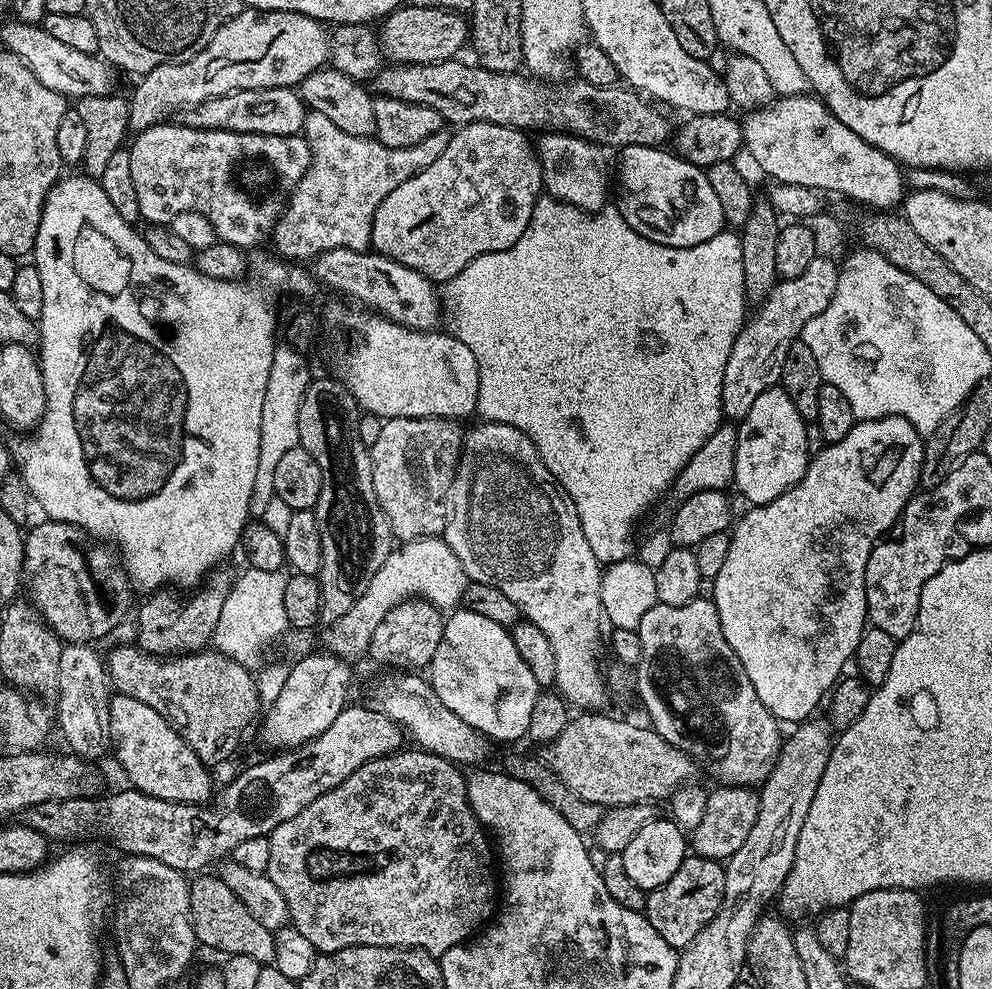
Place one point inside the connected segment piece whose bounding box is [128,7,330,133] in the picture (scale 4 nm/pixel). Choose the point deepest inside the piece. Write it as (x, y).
(273, 49)

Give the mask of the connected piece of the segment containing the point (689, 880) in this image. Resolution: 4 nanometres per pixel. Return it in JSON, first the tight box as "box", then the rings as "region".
{"box":[646,854,725,950],"region":[[[689,854],[674,870],[670,882],[658,886],[646,896],[646,915],[650,926],[668,945],[677,950],[688,948],[698,934],[718,914],[724,893],[725,865],[705,856]]]}

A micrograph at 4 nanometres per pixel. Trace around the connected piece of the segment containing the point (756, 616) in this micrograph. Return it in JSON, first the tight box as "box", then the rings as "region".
{"box":[710,416,924,722],"region":[[[887,416],[881,420],[862,420],[855,424],[842,438],[842,442],[826,444],[824,449],[815,453],[808,461],[808,468],[803,478],[790,490],[786,490],[774,502],[758,504],[749,507],[744,517],[735,521],[730,532],[730,551],[726,553],[726,562],[722,570],[718,570],[716,579],[711,581],[710,599],[716,604],[716,613],[722,622],[722,634],[730,644],[730,650],[738,654],[738,662],[742,662],[742,670],[746,670],[746,678],[750,678],[755,693],[762,700],[762,706],[770,710],[770,714],[781,722],[803,722],[813,715],[812,712],[836,687],[838,681],[845,675],[850,661],[855,657],[856,647],[862,638],[868,624],[868,607],[866,606],[866,590],[864,589],[864,575],[866,562],[870,558],[872,549],[881,543],[882,537],[897,527],[903,517],[904,507],[912,499],[920,483],[920,467],[924,461],[924,445],[921,433],[914,425],[901,416]]]}

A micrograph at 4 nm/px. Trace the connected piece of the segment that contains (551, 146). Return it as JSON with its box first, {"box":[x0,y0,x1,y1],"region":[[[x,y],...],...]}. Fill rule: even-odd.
{"box":[538,131,608,212],"region":[[[545,131],[538,140],[540,169],[544,179],[543,191],[553,200],[562,204],[572,204],[583,208],[585,212],[599,212],[605,207],[608,196],[608,160],[605,149],[592,144],[580,136],[572,136],[568,132]]]}

